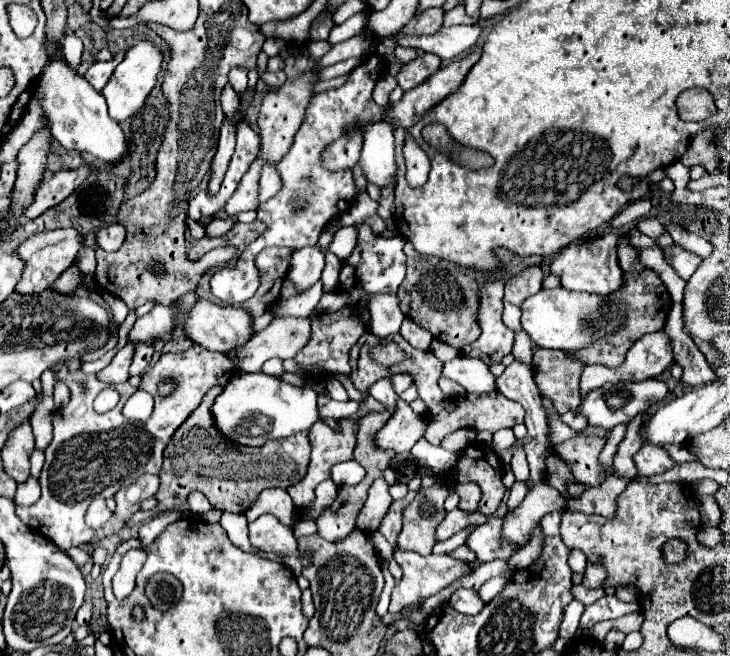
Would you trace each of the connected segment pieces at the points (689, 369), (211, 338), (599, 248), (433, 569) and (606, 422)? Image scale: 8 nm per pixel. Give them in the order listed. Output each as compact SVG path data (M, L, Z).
M681 304L671 306L665 330L671 338L675 362L683 368L683 382L691 384L691 386L709 384L711 382L711 366L683 328Z
M199 300L193 308L193 312L189 314L187 322L185 322L185 332L187 336L209 348L215 352L233 352L233 348L237 348L237 344L245 344L245 340L249 340L255 330L253 330L253 316L249 316L249 312L245 312L245 308L241 306L217 306L211 304L207 300Z
M605 234L601 238L587 238L585 242L575 240L555 256L551 264L551 272L561 276L561 286L567 290L595 292L595 294L613 294L621 290L623 272L615 252L615 234Z
M395 550L393 554L395 562L403 568L403 578L401 582L393 588L391 594L391 604L389 604L389 612L397 614L401 612L405 606L409 604L421 604L427 596L433 596L445 588L449 588L457 578L467 576L473 568L471 564L465 564L463 560L455 560L451 556L421 556L417 552L409 552L409 550Z
M655 378L643 380L643 382L629 382L629 384L605 384L589 392L589 396L585 396L585 400L581 402L581 412L585 412L585 418L589 420L591 426L601 426L601 428L611 430L613 426L621 422L633 420L639 412L649 410L653 402L661 402L667 396L667 392L669 392L667 384Z

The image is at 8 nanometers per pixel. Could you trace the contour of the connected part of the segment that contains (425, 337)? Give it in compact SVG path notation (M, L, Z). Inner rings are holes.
M405 318L403 320L403 326L401 326L401 336L417 350L427 350L433 336L429 332L425 332L425 328L421 328L415 320L409 320Z

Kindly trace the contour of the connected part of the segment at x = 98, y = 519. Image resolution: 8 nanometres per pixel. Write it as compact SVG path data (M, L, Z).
M95 498L93 504L87 510L87 518L85 520L87 520L87 524L91 528L99 528L99 526L103 526L109 520L109 516L111 516L111 512L107 510L105 498Z

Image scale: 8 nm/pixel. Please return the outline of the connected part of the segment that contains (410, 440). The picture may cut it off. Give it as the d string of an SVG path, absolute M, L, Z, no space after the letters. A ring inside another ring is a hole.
M399 396L395 414L375 434L373 444L375 444L375 448L393 450L393 452L401 454L401 452L409 452L415 446L415 442L423 436L423 432L425 432L425 422Z

